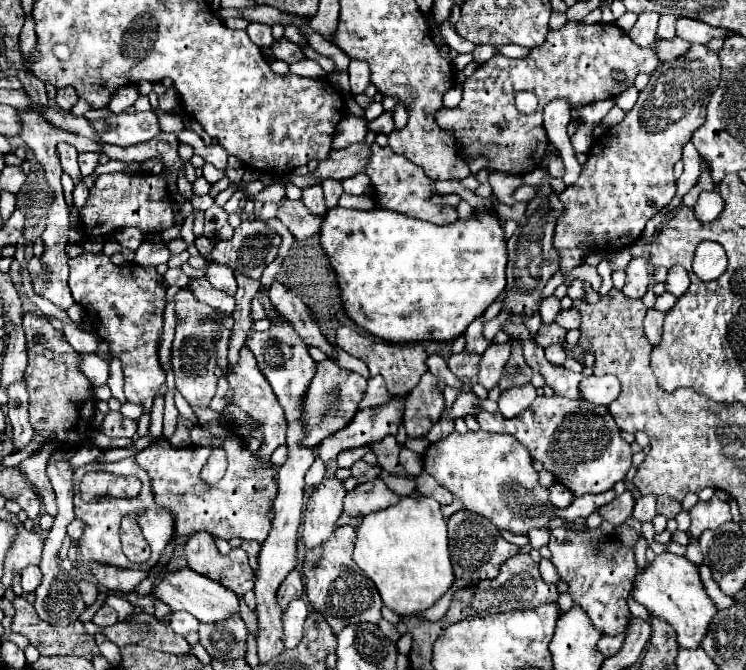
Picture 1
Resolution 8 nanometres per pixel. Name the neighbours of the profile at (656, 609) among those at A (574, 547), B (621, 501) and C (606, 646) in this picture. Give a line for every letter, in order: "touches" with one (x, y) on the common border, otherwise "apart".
A: touches (632, 582)
B: apart
C: apart

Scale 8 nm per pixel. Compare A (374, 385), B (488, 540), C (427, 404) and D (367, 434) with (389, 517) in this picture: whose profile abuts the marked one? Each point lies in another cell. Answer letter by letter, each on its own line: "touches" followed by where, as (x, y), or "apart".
A: apart
B: touches (448, 549)
C: apart
D: apart

